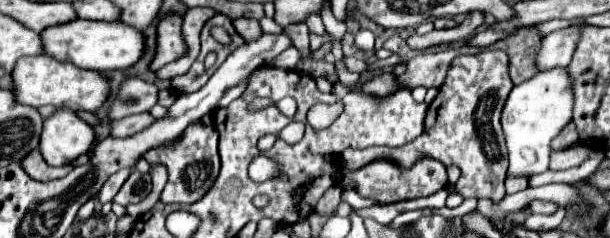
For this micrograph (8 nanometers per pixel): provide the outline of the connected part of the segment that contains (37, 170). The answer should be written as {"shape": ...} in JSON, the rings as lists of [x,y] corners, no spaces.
{"shape":[[[32,150],[32,154],[28,154],[28,158],[24,158],[22,166],[24,166],[24,170],[26,170],[32,178],[36,178],[36,180],[40,180],[40,182],[48,182],[48,180],[62,178],[62,176],[66,176],[66,174],[74,168],[72,164],[66,164],[66,166],[60,166],[60,168],[50,166],[50,164],[42,158],[40,150]]]}

